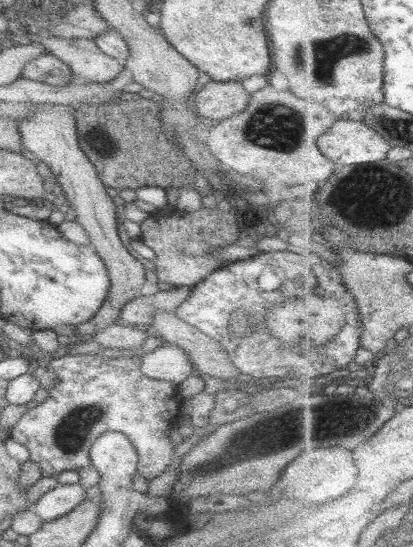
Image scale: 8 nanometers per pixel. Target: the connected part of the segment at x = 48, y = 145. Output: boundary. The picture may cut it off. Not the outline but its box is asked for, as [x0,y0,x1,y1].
[18,105,147,336]

